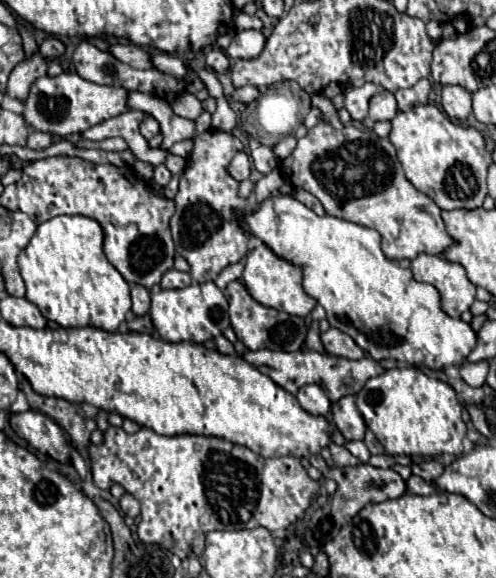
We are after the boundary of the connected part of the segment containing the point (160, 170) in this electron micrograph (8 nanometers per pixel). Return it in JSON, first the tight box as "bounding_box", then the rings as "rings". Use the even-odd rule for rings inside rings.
{"bounding_box":[153,165,171,187],"rings":[[[155,165],[155,167],[153,167],[153,181],[155,181],[157,185],[165,187],[165,185],[169,183],[169,179],[171,179],[171,173],[169,173],[169,169],[167,169],[165,165]]]}

